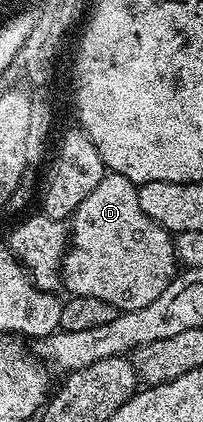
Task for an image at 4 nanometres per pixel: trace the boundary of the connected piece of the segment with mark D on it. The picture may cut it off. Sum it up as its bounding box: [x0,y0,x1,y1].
[62,173,176,312]

